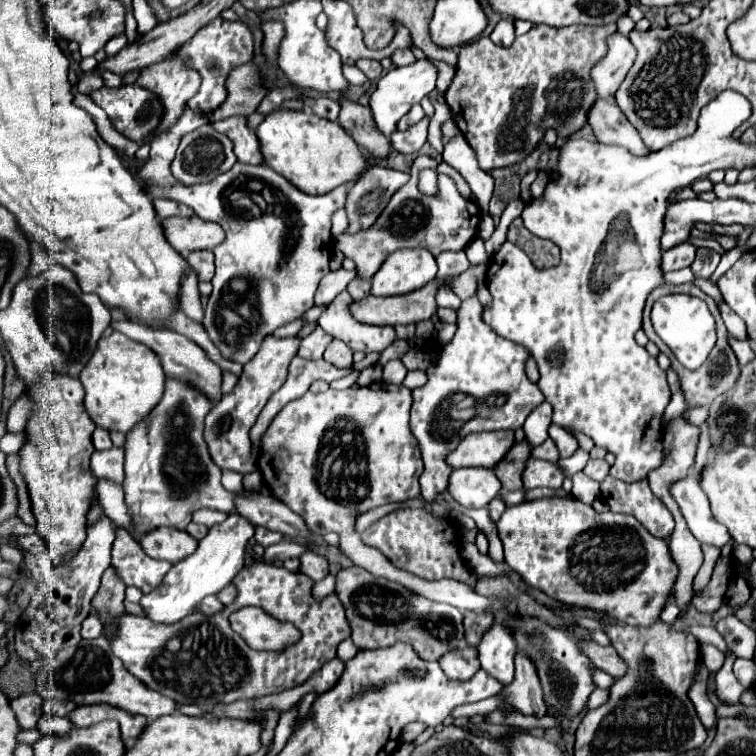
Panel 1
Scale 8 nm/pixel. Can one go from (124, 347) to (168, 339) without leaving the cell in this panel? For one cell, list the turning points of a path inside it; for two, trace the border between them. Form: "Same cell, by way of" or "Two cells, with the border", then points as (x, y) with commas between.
Two cells, with the border (113, 331), (125, 334), (128, 338), (141, 342), (148, 346), (148, 348), (151, 348), (160, 357), (167, 377)

